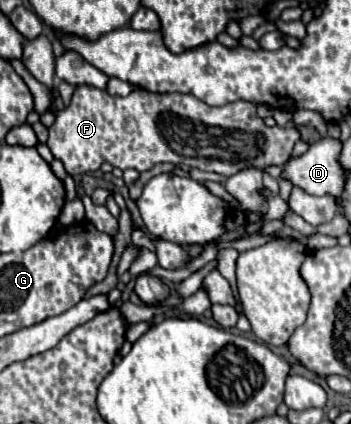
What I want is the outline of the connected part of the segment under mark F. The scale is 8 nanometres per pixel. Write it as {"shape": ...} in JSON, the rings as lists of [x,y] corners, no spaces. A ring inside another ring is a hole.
{"shape":[[[75,86],[71,104],[65,110],[53,110],[55,122],[49,128],[49,148],[55,158],[65,164],[65,170],[71,176],[87,174],[99,170],[103,162],[117,166],[121,170],[133,168],[137,172],[151,170],[159,162],[183,164],[187,168],[197,168],[205,172],[217,172],[221,176],[233,176],[243,168],[255,166],[265,168],[267,164],[283,166],[299,140],[295,126],[265,126],[257,116],[255,106],[245,100],[237,100],[225,106],[209,106],[193,94],[153,94],[145,88],[135,88],[127,96],[111,96],[105,90],[93,86]]]}

